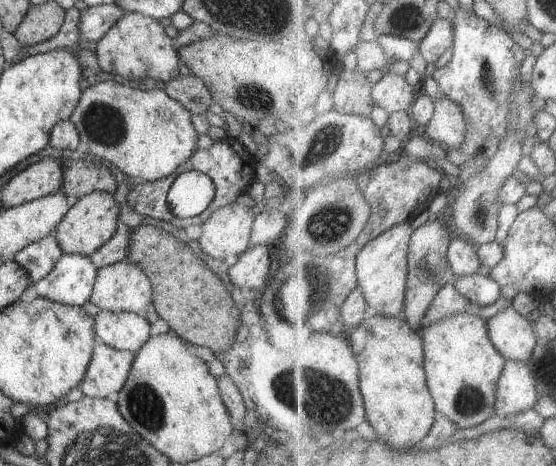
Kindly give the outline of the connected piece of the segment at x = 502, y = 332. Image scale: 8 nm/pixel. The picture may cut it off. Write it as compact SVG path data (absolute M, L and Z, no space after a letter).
M516 308L506 309L489 321L490 335L498 351L512 361L529 361L540 345L535 324Z

